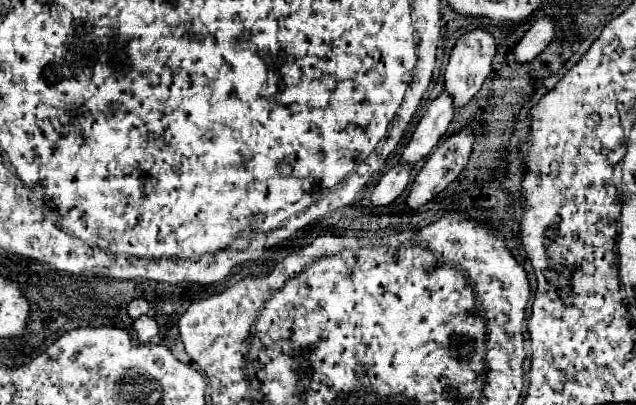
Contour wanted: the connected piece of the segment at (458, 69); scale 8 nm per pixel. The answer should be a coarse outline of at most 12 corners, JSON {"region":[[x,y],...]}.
{"region":[[483,28],[455,42],[445,92],[465,106],[491,74],[495,38]]}

